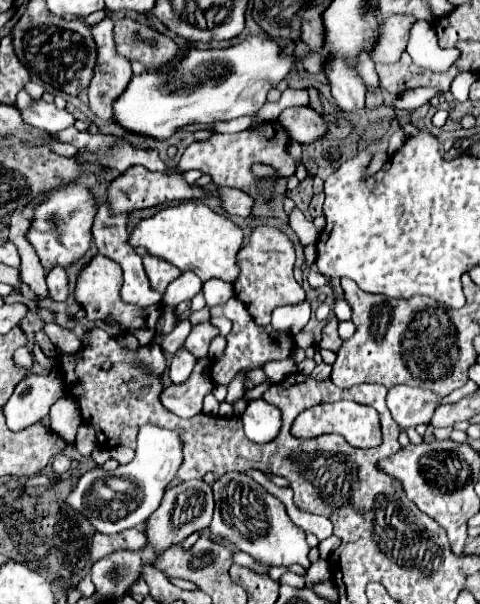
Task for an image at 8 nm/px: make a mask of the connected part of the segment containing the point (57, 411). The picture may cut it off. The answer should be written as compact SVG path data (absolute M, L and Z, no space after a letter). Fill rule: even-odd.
M62 396L52 408L52 432L60 434L68 444L74 444L78 426L82 424L78 402L72 396Z

